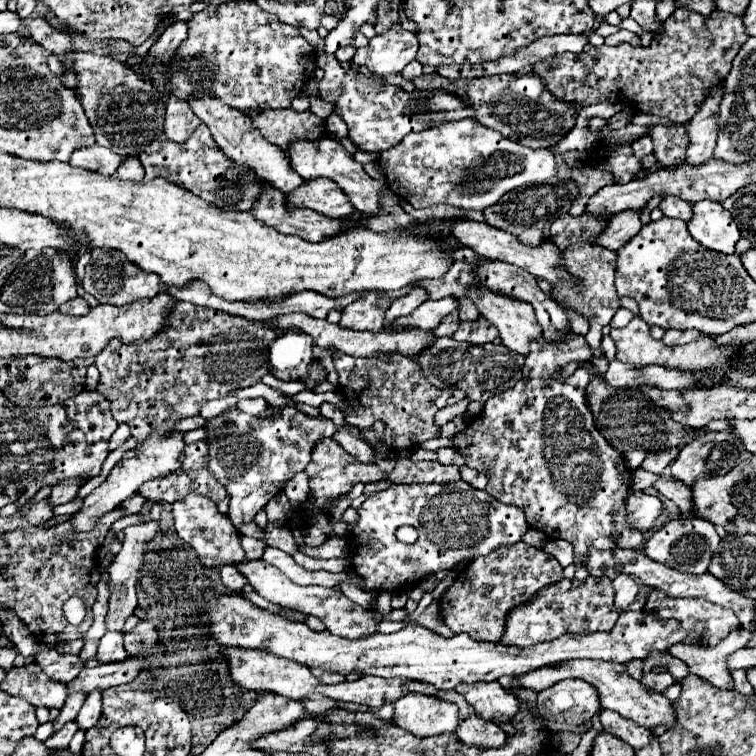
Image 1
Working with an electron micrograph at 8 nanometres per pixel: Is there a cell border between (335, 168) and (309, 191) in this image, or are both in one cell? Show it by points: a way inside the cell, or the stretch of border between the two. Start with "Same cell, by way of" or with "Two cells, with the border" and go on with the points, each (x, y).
Two cells, with the border (305, 181), (314, 181), (317, 179), (333, 180), (346, 193), (348, 200), (352, 203), (352, 206), (354, 206), (355, 209)

